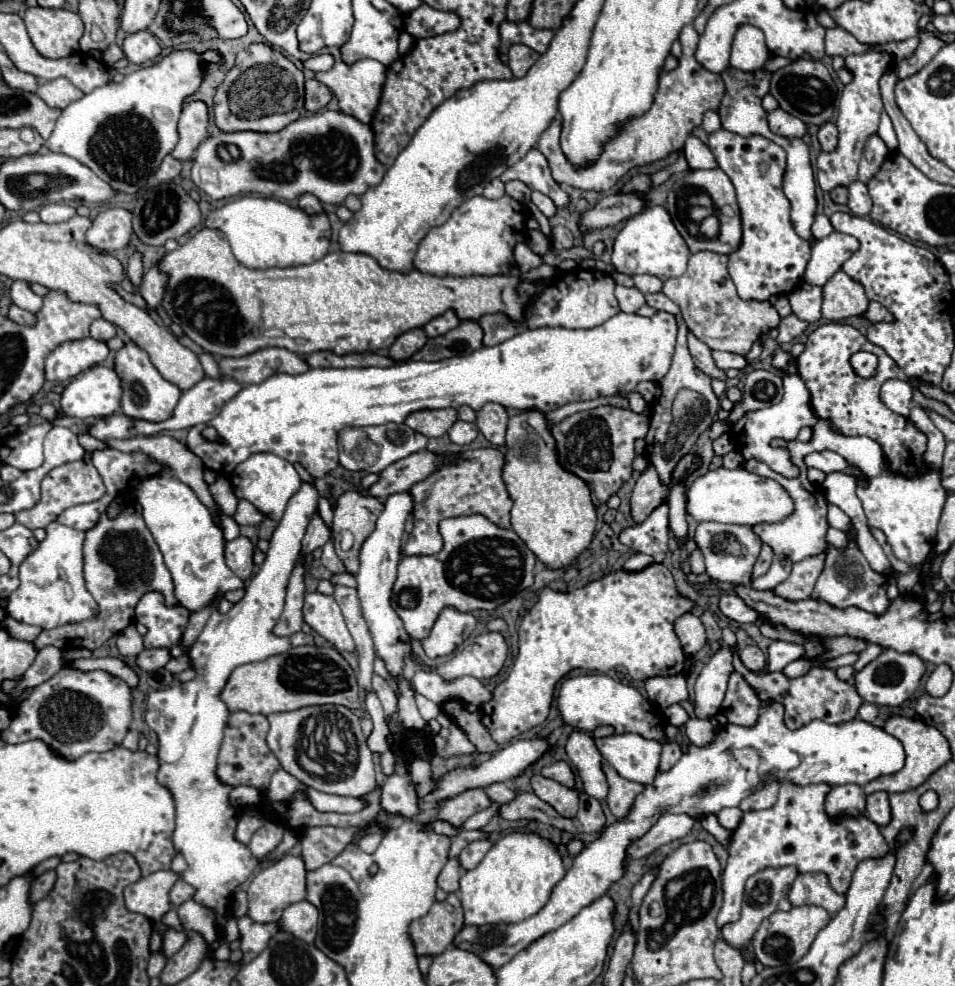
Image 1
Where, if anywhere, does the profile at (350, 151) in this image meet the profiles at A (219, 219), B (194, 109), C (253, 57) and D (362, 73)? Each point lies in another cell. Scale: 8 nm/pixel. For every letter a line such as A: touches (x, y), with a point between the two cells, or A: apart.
A: touches (278, 198)
B: touches (197, 148)
C: touches (269, 132)
D: touches (354, 117)

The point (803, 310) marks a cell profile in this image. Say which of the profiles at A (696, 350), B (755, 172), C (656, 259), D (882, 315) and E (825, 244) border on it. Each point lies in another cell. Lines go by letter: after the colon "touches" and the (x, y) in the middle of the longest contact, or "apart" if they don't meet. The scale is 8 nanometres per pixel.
A: apart
B: touches (794, 287)
C: apart
D: apart
E: touches (813, 284)

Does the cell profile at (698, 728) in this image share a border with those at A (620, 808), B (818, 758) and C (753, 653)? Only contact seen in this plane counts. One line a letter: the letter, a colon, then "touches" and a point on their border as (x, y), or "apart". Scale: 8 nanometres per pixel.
A: apart
B: touches (707, 742)
C: apart

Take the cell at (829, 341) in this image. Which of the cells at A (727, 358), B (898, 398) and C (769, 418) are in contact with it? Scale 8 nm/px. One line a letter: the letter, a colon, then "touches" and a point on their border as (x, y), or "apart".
A: apart
B: touches (884, 403)
C: touches (809, 395)

